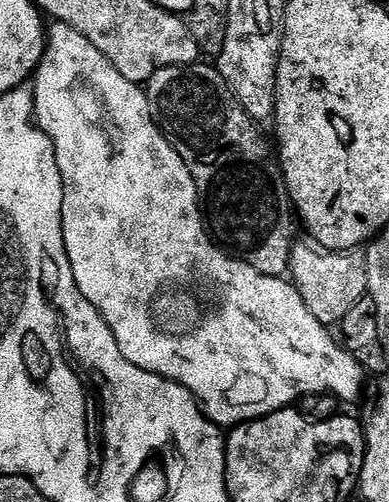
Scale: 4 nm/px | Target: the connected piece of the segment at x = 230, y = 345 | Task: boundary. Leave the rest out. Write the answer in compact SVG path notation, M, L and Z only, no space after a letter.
M53 22L46 31L46 46L40 66L34 76L36 93L37 124L50 137L58 157L58 169L64 182L64 200L62 201L62 229L66 241L66 253L70 257L70 265L74 269L74 281L90 301L99 309L106 325L114 333L126 361L138 365L155 375L163 375L182 384L196 398L205 416L221 429L231 429L251 419L261 419L275 411L283 411L299 404L307 395L330 395L343 401L351 395L360 395L364 391L364 375L366 369L358 362L339 338L331 335L329 328L306 305L302 293L298 293L295 283L284 277L270 277L266 273L258 273L243 259L229 253L213 236L206 226L206 216L202 210L200 194L196 188L190 169L178 157L176 150L170 145L160 127L154 121L148 92L141 84L126 81L118 69L78 29L72 29L65 23Z

